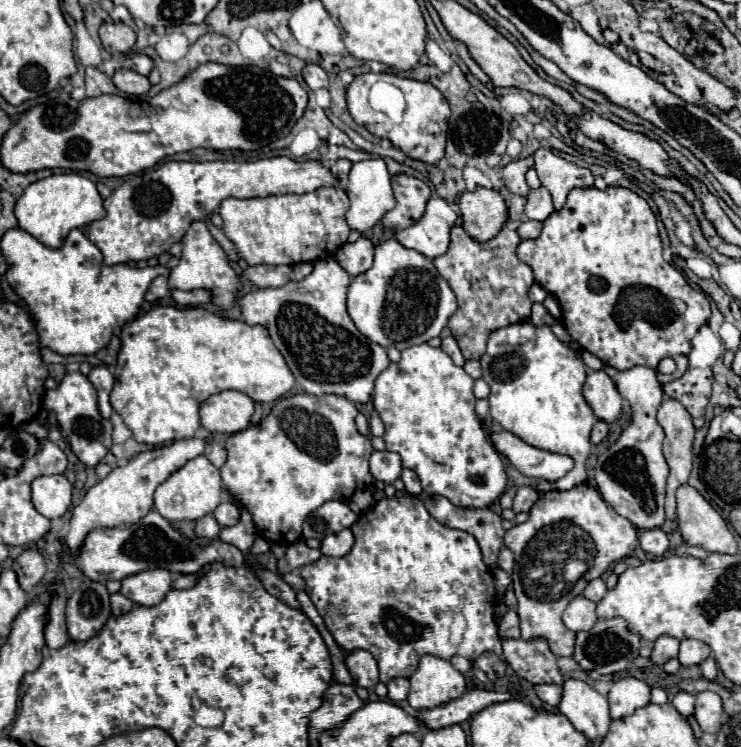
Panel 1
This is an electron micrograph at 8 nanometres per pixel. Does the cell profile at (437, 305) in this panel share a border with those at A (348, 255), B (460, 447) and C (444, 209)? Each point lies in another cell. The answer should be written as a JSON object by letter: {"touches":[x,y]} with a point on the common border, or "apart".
{"A":{"touches":[368,267]},"B":{"touches":[414,345]},"C":{"touches":[411,248]}}

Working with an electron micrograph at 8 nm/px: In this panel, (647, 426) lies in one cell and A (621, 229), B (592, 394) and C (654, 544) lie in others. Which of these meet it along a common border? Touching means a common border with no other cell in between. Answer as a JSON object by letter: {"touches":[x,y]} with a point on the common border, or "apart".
{"A":{"touches":[630,367]},"B":{"touches":[615,384]},"C":{"touches":[651,529]}}

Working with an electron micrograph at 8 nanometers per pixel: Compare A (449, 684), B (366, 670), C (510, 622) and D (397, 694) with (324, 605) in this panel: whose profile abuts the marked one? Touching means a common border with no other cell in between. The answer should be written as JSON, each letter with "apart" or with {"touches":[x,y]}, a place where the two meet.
{"A":{"touches":[426,655]},"B":{"touches":[372,656]},"C":{"touches":[497,634]},"D":{"touches":[397,677]}}

